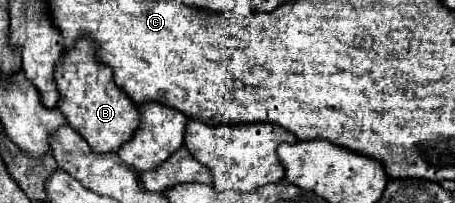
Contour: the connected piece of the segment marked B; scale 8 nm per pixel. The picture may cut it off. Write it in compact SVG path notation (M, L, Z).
M80 39L72 51L66 51L60 57L54 81L60 93L58 109L66 115L68 125L82 135L92 151L116 153L140 127L138 107L116 87L112 81L112 69L96 59L92 41Z

